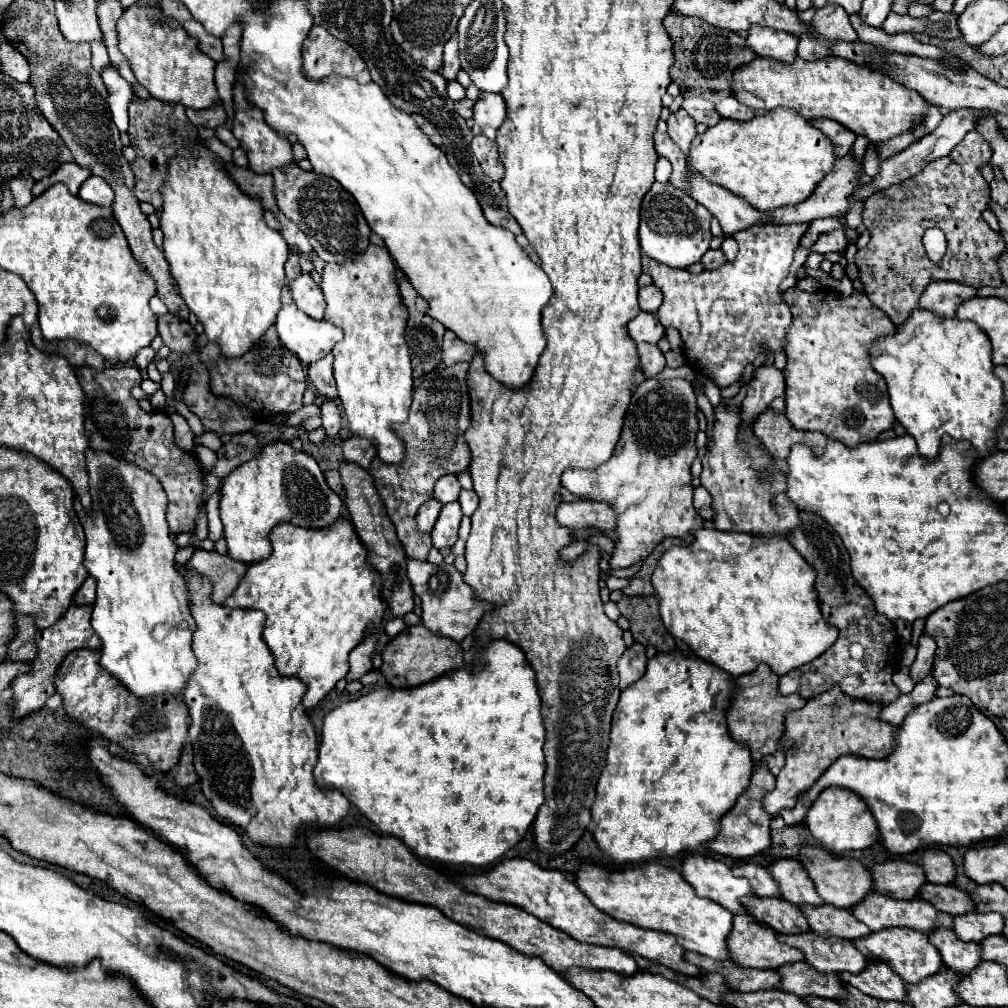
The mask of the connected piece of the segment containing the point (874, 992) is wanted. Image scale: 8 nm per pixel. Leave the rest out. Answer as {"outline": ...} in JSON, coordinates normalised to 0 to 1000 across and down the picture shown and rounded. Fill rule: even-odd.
{"outline":[[[865,953],[851,967],[837,965],[835,973],[839,973],[841,977],[845,977],[845,979],[853,981],[855,985],[869,989],[869,991],[885,991],[885,993],[901,991],[899,975],[877,953]]]}

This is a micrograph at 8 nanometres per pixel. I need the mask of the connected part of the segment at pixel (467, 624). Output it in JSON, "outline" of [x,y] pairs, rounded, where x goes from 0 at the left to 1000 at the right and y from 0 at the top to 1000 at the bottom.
{"outline":[[[403,555],[403,557],[405,557],[405,574],[409,578],[409,584],[419,594],[419,618],[429,628],[456,638],[472,624],[478,610],[488,604],[486,598],[470,592],[470,586],[460,578],[458,568],[450,561],[442,561],[442,559],[431,561],[413,555]]]}

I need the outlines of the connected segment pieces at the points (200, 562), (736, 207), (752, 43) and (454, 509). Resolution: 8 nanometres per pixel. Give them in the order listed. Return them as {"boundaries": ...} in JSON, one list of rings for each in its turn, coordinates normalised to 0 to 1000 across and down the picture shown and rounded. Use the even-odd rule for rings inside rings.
{"boundaries":[[[[194,545],[185,563],[194,566],[196,570],[200,568],[202,572],[206,572],[206,576],[210,578],[210,596],[220,600],[232,588],[246,561],[232,557],[226,551],[216,551],[214,547],[206,549],[202,545]]],[[[681,170],[685,195],[688,195],[692,201],[696,201],[716,223],[716,229],[720,233],[726,233],[730,229],[742,227],[748,221],[756,221],[762,215],[754,211],[752,207],[746,207],[742,199],[736,195],[730,195],[726,189],[704,182],[702,178],[694,176],[690,170]]],[[[746,25],[746,29],[742,29],[740,45],[754,57],[766,57],[778,63],[786,63],[790,59],[792,37],[786,33],[770,31],[766,27]]],[[[452,497],[438,503],[437,513],[429,525],[429,539],[433,545],[448,543],[452,539],[456,515],[458,515],[458,507],[456,507],[456,501]]]]}

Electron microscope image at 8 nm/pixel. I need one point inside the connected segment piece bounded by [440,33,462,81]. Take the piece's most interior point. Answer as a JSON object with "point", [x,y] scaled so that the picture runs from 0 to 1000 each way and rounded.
{"point":[447,66]}

